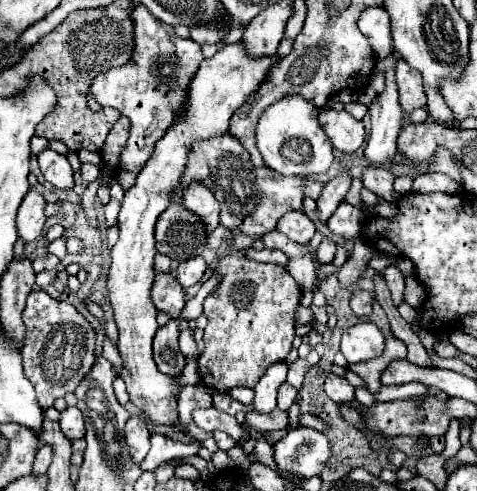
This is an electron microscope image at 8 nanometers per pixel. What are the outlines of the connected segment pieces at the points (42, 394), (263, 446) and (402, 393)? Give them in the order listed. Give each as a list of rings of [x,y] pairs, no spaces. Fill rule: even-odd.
[[[44,291],[30,293],[30,305],[26,307],[26,345],[22,349],[24,373],[36,389],[36,399],[42,409],[52,407],[58,397],[74,393],[84,375],[88,375],[92,363],[96,363],[96,331],[74,305],[52,299]],[[56,331],[56,337],[48,337]],[[80,335],[80,341],[76,339]]]
[[[258,439],[254,447],[254,451],[254,455],[249,456],[251,461],[257,461],[277,472],[278,468],[276,467],[276,463],[274,463],[274,460],[272,459],[273,449],[271,445],[269,445],[263,439]]]
[[[410,382],[402,385],[382,386],[378,393],[375,393],[375,402],[389,402],[394,400],[406,400],[412,397],[422,397],[428,394],[424,384]]]

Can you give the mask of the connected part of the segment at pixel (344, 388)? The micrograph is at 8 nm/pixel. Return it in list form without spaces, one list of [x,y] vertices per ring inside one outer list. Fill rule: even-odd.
[[[330,373],[330,375],[326,377],[324,391],[326,391],[326,395],[328,395],[334,403],[344,403],[344,401],[352,401],[352,399],[354,399],[354,387],[346,381],[346,377],[338,377],[338,375],[334,375],[334,373]]]

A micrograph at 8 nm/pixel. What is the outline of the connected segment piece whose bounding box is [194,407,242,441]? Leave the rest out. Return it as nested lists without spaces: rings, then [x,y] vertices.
[[[214,407],[210,409],[198,409],[194,411],[194,423],[204,429],[204,431],[226,431],[234,441],[240,441],[242,439],[242,429],[236,421],[236,417],[228,415],[228,413],[222,413]]]

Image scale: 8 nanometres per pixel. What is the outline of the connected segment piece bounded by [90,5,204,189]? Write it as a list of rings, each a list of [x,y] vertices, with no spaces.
[[[144,5],[136,7],[132,19],[134,19],[134,35],[136,35],[132,61],[120,69],[110,69],[106,73],[96,75],[90,87],[94,99],[100,105],[114,107],[132,121],[130,137],[120,155],[120,167],[116,173],[124,189],[132,187],[136,175],[152,155],[156,139],[160,139],[164,131],[170,127],[168,123],[172,123],[176,111],[182,107],[186,99],[188,83],[194,71],[198,69],[200,61],[204,59],[198,43],[194,43],[192,39],[178,37],[174,33],[174,27],[160,23],[156,17],[150,15],[150,11]]]

